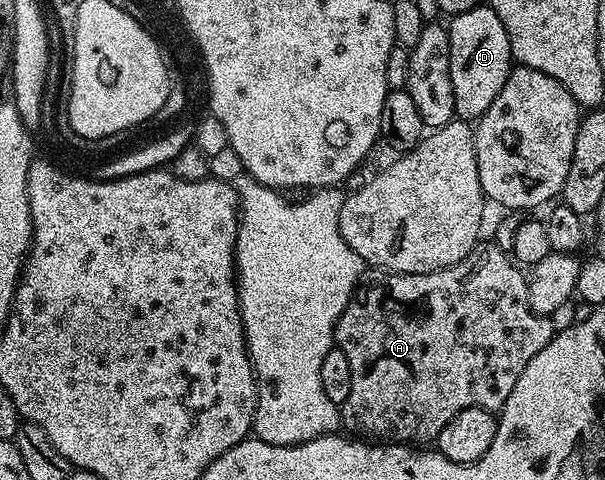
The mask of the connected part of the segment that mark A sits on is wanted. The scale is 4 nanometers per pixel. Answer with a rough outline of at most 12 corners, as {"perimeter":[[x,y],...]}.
{"perimeter":[[496,241],[362,273],[341,426],[429,444],[500,411],[552,317]]}

